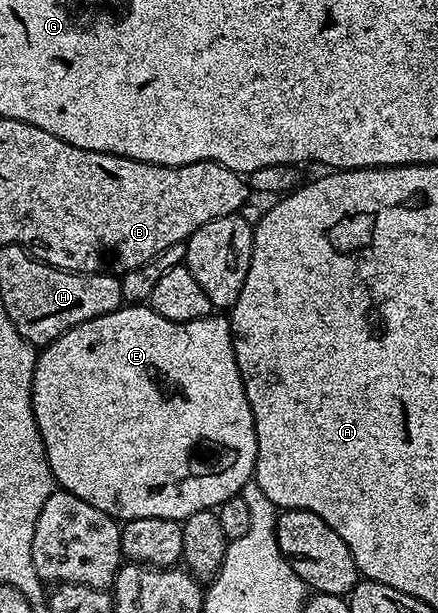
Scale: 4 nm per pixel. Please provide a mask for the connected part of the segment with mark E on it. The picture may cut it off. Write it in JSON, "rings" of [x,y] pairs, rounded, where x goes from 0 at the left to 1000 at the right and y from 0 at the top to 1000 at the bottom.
{"rings":[[[283,496],[256,511],[215,517],[194,527],[176,527],[176,533],[148,540],[128,556],[116,556],[87,571],[71,620],[71,662],[80,688],[94,703],[94,716],[103,723],[103,742],[112,749],[128,793],[151,804],[176,808],[176,814],[194,814],[194,821],[212,821],[221,834],[240,834],[240,840],[274,853],[304,847],[395,847],[416,853],[432,840],[450,840],[450,834],[498,832],[525,811],[553,806],[555,796],[575,783],[582,770],[582,685],[568,664],[568,651],[559,644],[550,605],[541,599],[527,525],[509,514],[404,527],[358,514],[342,496]]]}

